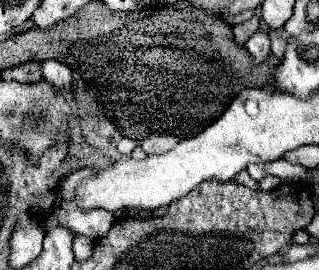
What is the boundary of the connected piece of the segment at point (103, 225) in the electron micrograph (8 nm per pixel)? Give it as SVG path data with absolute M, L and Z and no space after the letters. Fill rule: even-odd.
M62 202L60 208L54 210L60 224L66 224L74 234L84 234L92 240L106 236L108 228L114 224L114 216L106 210L94 208L94 210L80 210L72 202Z

